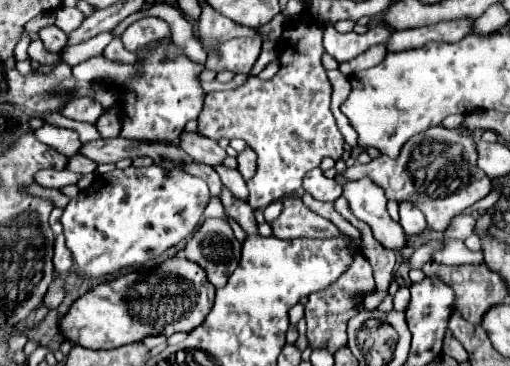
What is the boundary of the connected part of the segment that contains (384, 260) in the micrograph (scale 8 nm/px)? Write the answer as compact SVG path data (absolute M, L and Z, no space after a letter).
M344 197L336 199L334 207L346 221L350 221L362 233L362 255L370 261L370 265L374 269L374 279L376 279L376 289L378 289L370 299L364 299L364 307L366 309L376 309L380 305L382 297L386 295L388 285L392 283L392 273L394 273L394 265L396 265L396 253L384 249L382 245L378 245L378 241L372 237L370 227L350 213L348 203L346 203Z

